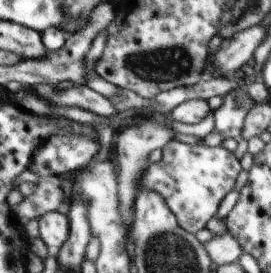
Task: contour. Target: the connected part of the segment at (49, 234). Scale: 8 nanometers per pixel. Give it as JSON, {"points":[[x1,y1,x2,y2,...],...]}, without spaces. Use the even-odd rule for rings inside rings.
{"points":[[48,212,38,219,39,237,49,248,49,254,55,255,64,246,70,236,70,224,66,215]]}

